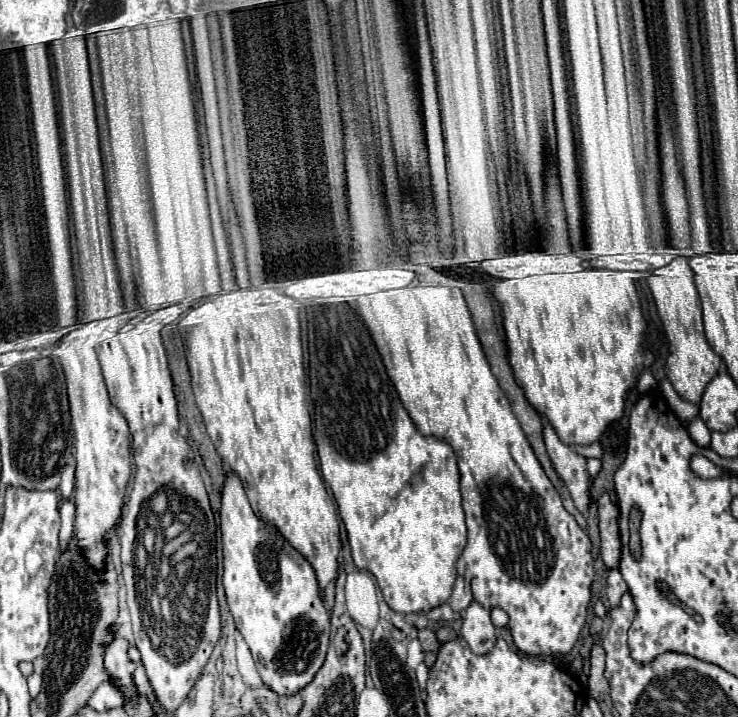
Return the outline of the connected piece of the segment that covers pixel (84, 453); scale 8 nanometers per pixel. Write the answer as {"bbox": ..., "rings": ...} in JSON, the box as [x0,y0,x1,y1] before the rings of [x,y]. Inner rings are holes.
{"bbox":[54,320,130,568],"rings":[[[104,320],[94,324],[82,324],[78,330],[66,334],[56,346],[54,354],[60,358],[64,376],[66,376],[66,386],[68,386],[68,400],[70,400],[70,414],[72,414],[72,430],[74,430],[74,446],[76,446],[76,540],[82,552],[86,552],[86,560],[94,564],[94,568],[102,568],[102,560],[108,554],[108,546],[104,544],[112,532],[114,524],[120,518],[120,510],[124,504],[124,494],[126,494],[126,484],[130,478],[130,432],[126,426],[126,420],[122,420],[122,414],[114,404],[110,402],[110,396],[106,392],[106,384],[102,378],[102,370],[98,364],[96,356],[96,342],[100,340],[100,324]]]}

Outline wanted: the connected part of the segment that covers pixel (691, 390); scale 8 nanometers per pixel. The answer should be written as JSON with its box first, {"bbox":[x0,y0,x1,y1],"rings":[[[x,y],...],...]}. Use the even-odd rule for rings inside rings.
{"bbox":[646,258,722,404],"rings":[[[674,258],[668,266],[660,268],[658,272],[670,272],[670,276],[650,274],[646,282],[652,292],[654,304],[658,308],[658,316],[664,324],[666,338],[668,338],[668,358],[664,370],[680,398],[692,404],[700,404],[702,392],[706,390],[714,374],[718,374],[722,358],[716,356],[710,344],[706,342],[704,326],[702,326],[702,306],[700,306],[698,290],[694,286],[694,274],[688,266],[688,258]]]}

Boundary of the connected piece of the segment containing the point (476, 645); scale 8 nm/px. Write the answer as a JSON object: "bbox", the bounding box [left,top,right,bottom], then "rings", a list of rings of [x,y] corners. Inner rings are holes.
{"bbox":[462,602,496,654],"rings":[[[472,602],[466,608],[466,616],[462,618],[462,638],[470,644],[472,652],[486,654],[496,642],[496,628],[490,620],[490,610]]]}

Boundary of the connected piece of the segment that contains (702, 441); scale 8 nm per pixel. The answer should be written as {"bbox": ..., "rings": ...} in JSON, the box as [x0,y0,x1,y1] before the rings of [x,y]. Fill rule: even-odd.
{"bbox":[688,418,710,448],"rings":[[[694,418],[694,420],[688,424],[688,432],[690,432],[690,438],[692,438],[698,446],[702,446],[702,448],[710,446],[710,430],[708,430],[706,424],[702,422],[702,418]]]}

